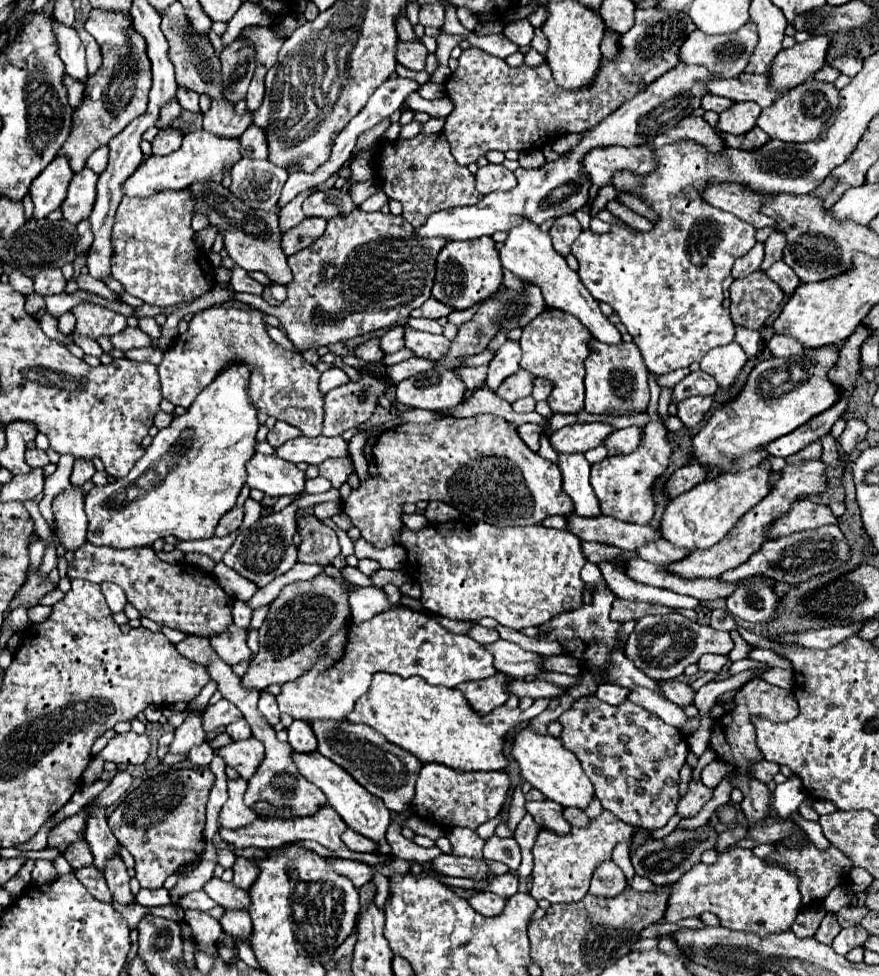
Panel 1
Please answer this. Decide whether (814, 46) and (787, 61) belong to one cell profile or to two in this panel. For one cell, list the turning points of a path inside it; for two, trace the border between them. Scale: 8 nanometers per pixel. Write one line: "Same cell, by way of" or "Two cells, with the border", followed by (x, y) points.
Same cell, by way of (800, 49)

